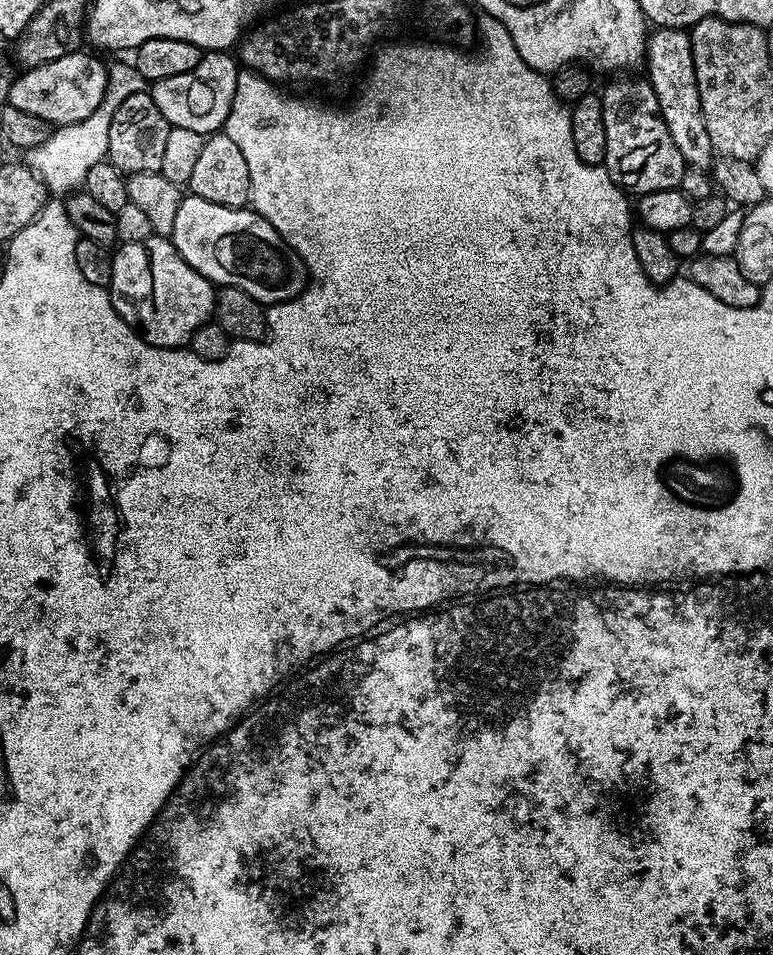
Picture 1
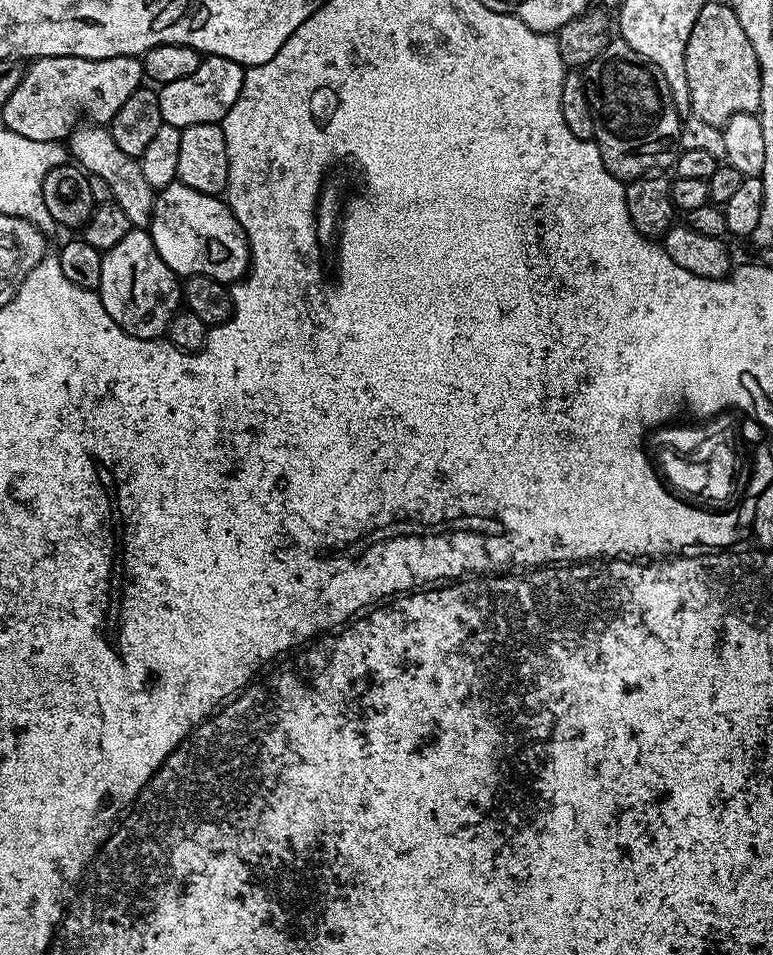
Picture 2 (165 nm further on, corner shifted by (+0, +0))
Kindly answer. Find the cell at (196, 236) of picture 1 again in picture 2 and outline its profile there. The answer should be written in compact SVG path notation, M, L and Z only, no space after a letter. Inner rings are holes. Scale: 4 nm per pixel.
M179 182L168 184L159 189L154 202L150 231L162 262L181 278L208 276L235 282L250 267L248 235L220 196L190 190L190 186Z

